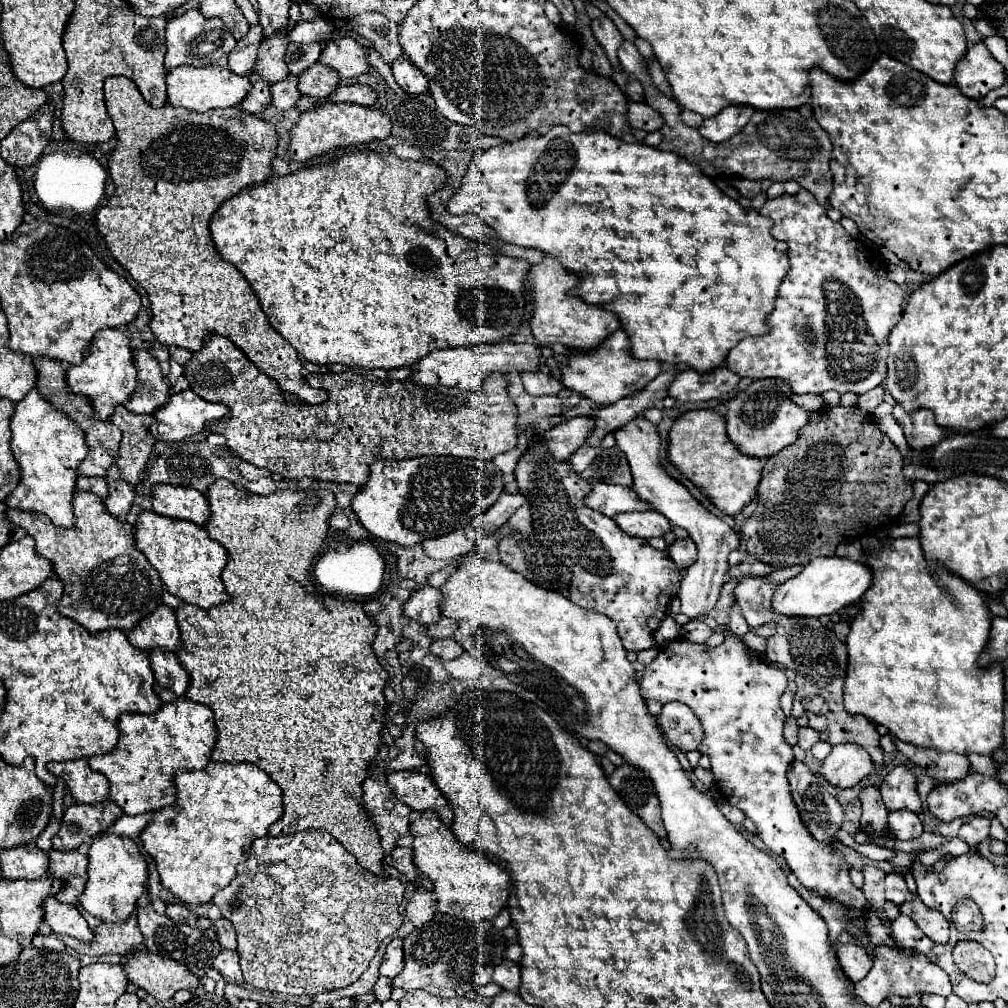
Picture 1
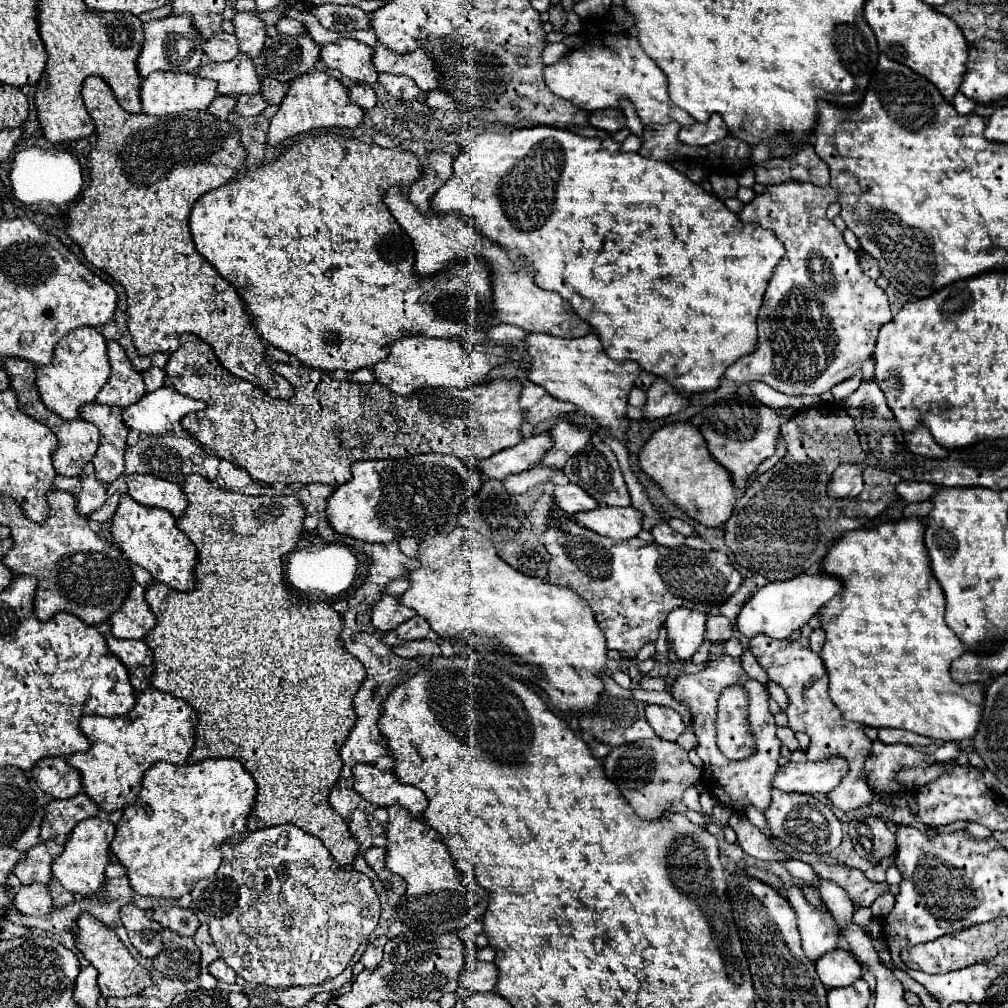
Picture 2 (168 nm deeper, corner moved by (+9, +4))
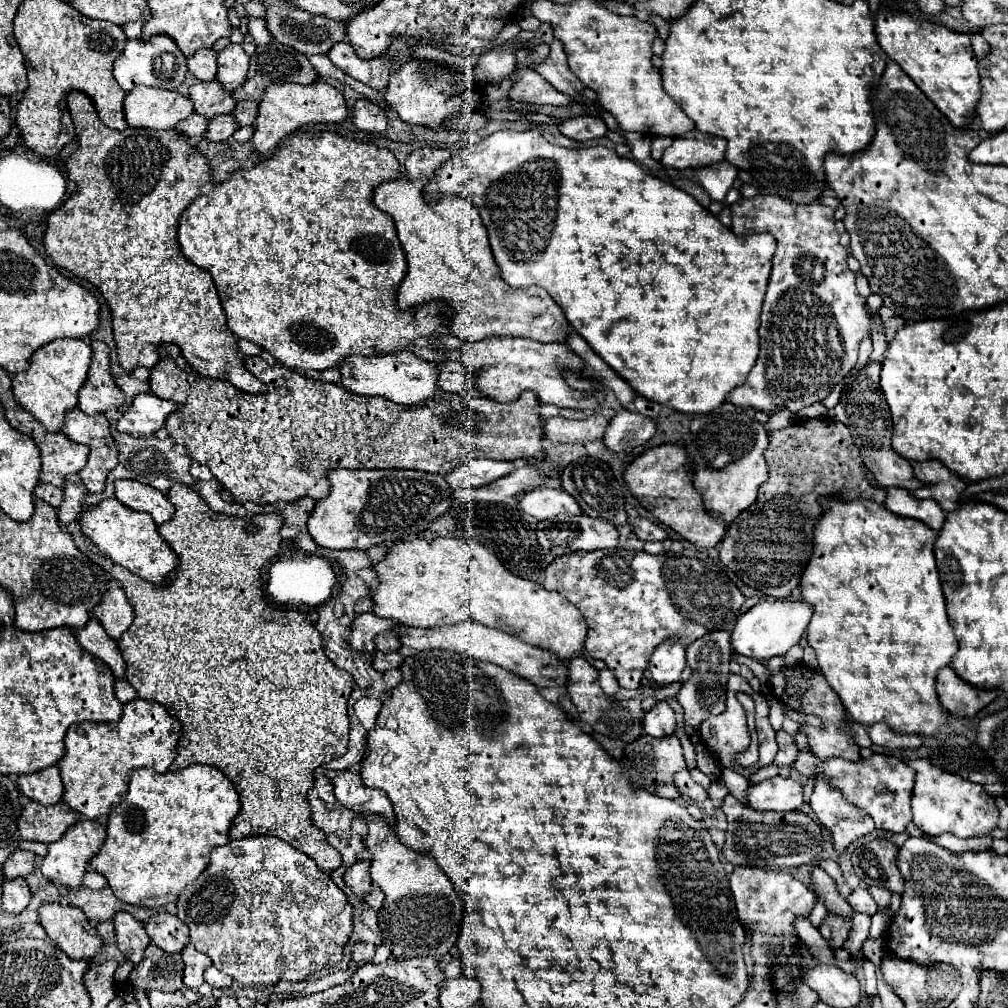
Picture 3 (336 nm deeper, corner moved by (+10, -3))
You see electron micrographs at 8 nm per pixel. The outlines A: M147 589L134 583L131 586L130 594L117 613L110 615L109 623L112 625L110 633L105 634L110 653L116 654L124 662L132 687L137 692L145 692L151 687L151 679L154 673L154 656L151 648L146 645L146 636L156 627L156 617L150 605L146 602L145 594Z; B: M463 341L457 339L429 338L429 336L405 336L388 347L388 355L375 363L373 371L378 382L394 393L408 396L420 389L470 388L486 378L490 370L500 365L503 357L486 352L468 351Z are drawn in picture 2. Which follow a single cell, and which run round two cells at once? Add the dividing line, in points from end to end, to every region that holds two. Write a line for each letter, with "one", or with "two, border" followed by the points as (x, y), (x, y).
A: two, border (110, 632), (119, 638), (144, 639)
B: one

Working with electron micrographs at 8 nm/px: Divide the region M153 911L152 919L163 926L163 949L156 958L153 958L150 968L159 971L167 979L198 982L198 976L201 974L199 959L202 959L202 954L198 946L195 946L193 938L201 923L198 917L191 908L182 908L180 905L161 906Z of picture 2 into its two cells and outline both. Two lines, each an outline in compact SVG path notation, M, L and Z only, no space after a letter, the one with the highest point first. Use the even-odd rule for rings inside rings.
M180 905L161 906L153 911L152 919L180 936L193 936L201 923L191 908L182 908Z
M162 929L163 949L153 958L150 968L167 979L197 981L201 974L199 959L202 954L195 946L193 936L180 936L172 929Z

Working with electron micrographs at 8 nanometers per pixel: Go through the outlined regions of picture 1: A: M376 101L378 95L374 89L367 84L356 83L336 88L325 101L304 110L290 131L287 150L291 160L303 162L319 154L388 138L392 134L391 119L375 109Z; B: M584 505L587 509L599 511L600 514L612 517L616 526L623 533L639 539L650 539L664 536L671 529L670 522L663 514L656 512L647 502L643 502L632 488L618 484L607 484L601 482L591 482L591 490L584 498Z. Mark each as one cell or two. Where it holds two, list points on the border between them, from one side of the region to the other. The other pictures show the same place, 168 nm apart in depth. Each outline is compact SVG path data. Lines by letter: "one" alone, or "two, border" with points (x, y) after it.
A: two, border (325, 100), (350, 102), (359, 106), (373, 107)
B: two, border (652, 509), (623, 511), (611, 516)

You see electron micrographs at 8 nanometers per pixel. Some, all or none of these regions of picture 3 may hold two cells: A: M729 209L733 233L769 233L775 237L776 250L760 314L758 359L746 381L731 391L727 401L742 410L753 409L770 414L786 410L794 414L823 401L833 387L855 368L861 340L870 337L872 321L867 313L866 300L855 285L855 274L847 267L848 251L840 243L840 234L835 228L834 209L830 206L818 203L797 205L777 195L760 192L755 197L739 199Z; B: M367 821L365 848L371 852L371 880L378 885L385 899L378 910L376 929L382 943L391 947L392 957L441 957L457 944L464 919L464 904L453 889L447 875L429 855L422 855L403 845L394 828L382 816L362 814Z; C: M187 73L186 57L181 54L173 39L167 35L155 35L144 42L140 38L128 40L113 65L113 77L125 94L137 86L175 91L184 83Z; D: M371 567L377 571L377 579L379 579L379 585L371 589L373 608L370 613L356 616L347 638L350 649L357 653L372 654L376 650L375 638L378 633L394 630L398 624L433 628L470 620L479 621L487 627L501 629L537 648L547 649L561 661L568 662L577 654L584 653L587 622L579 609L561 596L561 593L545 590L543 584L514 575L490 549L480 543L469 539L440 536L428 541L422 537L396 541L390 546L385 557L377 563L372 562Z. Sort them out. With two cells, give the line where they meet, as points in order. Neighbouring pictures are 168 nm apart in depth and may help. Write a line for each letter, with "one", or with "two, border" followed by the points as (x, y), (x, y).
A: one
B: one
C: one
D: two, border (370, 613), (391, 618), (398, 623)

